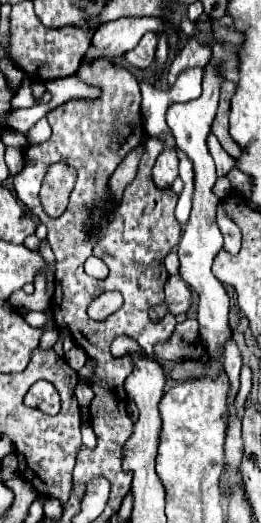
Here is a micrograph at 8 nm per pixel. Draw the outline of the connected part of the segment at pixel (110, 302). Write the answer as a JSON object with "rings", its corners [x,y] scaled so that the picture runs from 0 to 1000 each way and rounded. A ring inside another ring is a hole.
{"rings":[[[402,558],[341,581],[341,604],[356,612],[395,612],[402,604],[448,597],[467,583],[471,568],[460,558]]]}

